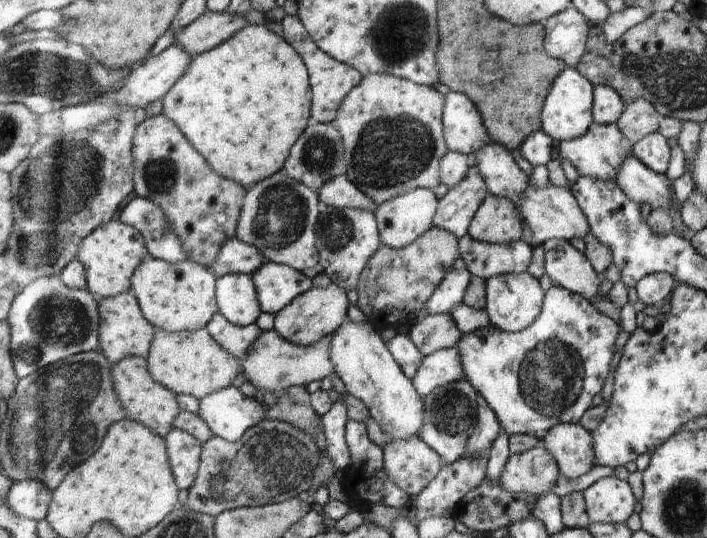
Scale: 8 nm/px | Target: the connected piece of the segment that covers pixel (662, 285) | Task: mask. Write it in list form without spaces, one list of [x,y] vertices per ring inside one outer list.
[[[668,273],[648,274],[634,287],[632,296],[646,304],[646,306],[660,306],[665,301],[668,301],[666,296],[672,290],[675,290],[674,279]]]

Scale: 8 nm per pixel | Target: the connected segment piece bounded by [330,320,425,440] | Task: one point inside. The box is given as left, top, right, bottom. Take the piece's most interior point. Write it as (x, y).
(365, 364)

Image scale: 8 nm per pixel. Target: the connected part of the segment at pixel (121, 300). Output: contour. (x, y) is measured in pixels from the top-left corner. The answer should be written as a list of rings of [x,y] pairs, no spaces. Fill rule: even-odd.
[[[127,291],[113,297],[97,298],[97,304],[98,312],[100,312],[100,324],[97,333],[103,355],[111,359],[112,364],[131,356],[146,359],[149,355],[148,348],[150,348],[152,336],[154,336],[154,328],[146,322],[146,316],[143,314],[135,294],[132,291]]]

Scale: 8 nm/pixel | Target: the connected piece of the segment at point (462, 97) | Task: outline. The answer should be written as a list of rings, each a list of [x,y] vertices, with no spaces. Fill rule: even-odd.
[[[450,91],[445,98],[443,134],[449,150],[470,156],[492,143],[482,115],[468,95]]]

